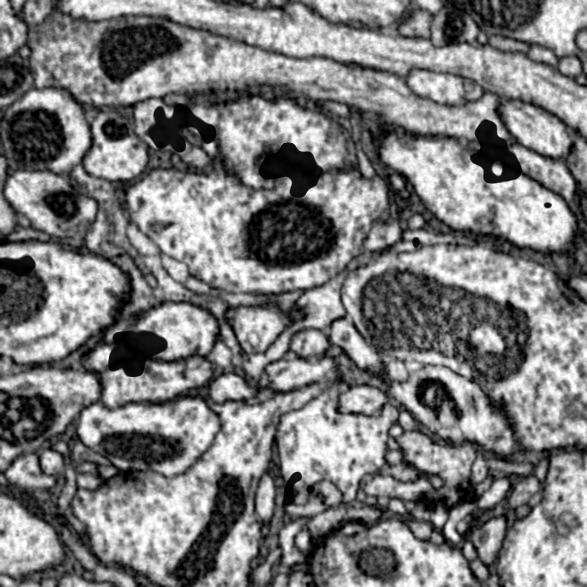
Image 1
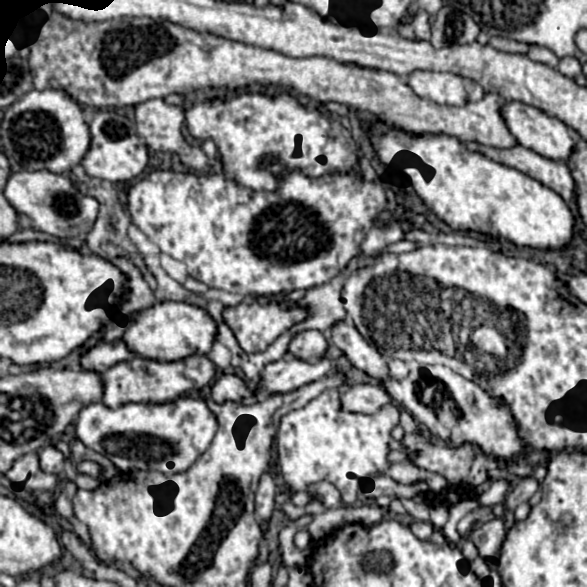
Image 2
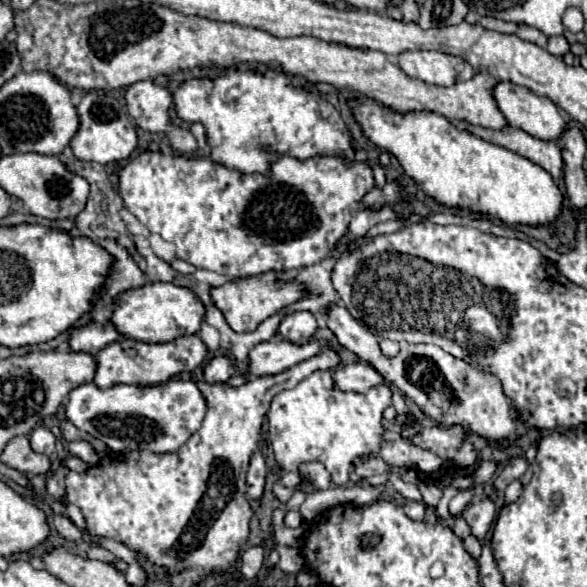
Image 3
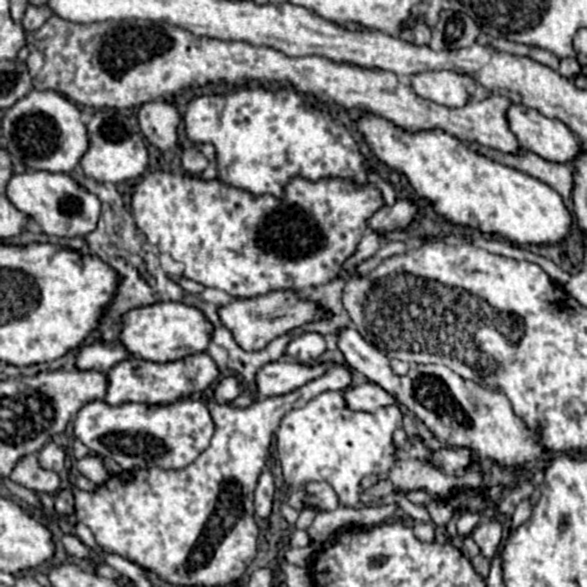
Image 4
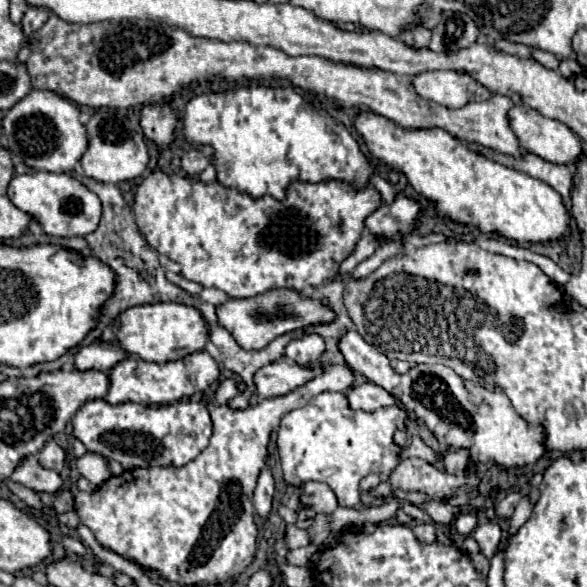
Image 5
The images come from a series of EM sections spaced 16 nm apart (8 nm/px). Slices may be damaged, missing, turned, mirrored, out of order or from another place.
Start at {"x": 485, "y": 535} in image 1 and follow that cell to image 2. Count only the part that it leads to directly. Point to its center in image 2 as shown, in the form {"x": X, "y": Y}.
{"x": 489, "y": 538}

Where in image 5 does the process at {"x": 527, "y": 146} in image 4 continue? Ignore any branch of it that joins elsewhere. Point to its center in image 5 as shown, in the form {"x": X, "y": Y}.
{"x": 552, "y": 140}

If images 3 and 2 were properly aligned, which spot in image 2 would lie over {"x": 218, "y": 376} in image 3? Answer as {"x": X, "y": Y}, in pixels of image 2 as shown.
{"x": 227, "y": 395}

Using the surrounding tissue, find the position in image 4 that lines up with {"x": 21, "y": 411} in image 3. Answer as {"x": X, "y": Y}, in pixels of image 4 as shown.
{"x": 30, "y": 429}

